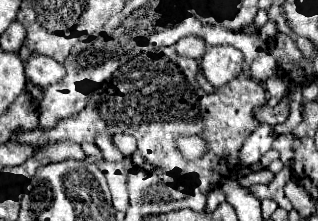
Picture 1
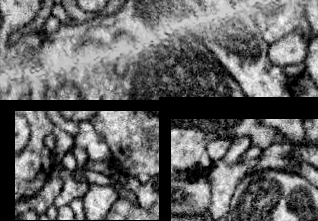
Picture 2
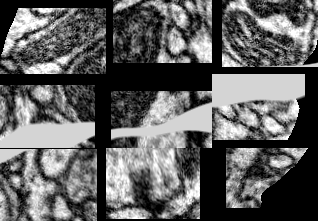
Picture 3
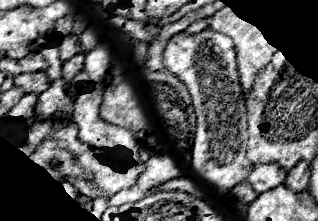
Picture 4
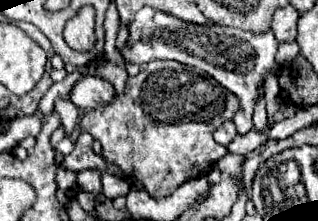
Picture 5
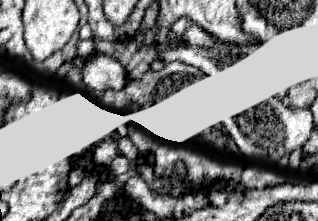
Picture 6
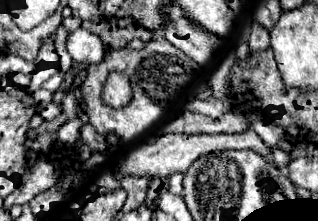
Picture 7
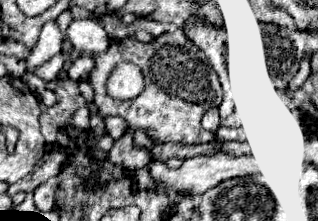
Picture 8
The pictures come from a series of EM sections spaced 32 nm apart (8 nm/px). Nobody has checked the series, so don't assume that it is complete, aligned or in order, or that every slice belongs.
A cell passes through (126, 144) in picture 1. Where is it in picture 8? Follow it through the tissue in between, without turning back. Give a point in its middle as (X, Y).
(212, 121)

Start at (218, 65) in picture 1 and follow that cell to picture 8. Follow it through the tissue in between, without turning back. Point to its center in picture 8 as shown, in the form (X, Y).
(87, 37)

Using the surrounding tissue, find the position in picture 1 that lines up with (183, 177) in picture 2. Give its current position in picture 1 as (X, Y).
(158, 171)

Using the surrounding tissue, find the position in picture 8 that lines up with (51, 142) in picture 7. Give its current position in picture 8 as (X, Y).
(64, 129)

